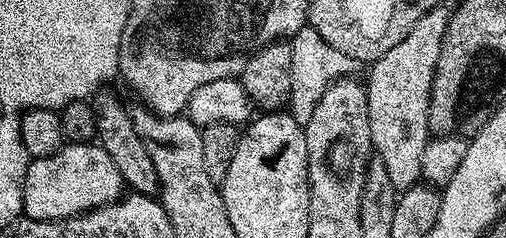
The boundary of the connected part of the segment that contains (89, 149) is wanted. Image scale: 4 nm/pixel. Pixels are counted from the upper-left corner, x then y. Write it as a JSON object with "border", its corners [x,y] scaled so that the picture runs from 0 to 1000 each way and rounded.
{"border":[[[136,597],[93,664],[59,668],[57,710],[49,718],[42,866],[47,903],[63,924],[130,924],[136,908],[158,908],[162,891],[223,857],[239,836],[249,790],[219,651],[196,601]]]}

